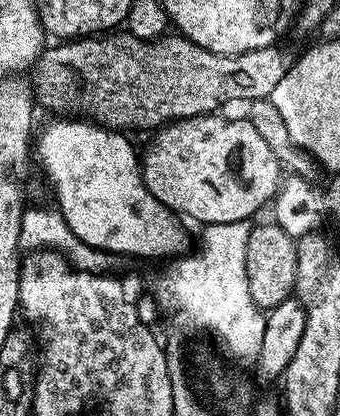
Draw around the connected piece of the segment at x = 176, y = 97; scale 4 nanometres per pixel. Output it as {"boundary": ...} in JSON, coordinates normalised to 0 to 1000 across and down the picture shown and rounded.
{"boundary":[[[341,75],[326,84],[250,84],[200,94],[165,111],[132,115],[88,168],[88,197],[103,240],[141,262],[238,262],[250,284],[309,310],[447,310],[479,305],[538,281],[594,281],[603,272],[656,264],[668,243],[715,243],[797,236],[806,209],[829,180],[853,171],[865,127],[824,118],[821,106],[771,113],[759,123],[724,123],[700,132],[621,127],[582,113],[553,89],[479,84],[459,96],[400,91],[379,75]]]}

